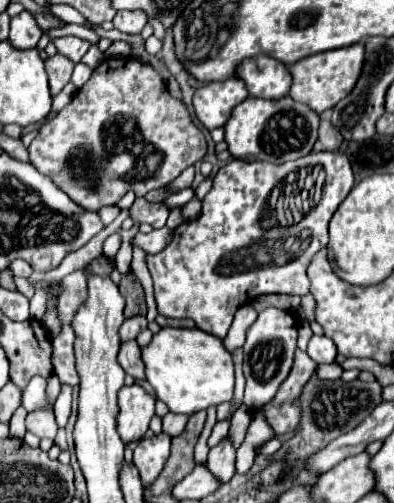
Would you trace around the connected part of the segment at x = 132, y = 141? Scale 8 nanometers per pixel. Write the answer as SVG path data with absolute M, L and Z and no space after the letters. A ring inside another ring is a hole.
M104 58L72 102L52 120L42 124L28 152L30 162L76 204L86 210L100 210L102 206L116 204L126 192L144 196L154 188L170 184L182 170L206 156L208 144L204 134L192 122L188 108L170 96L164 80L150 64L142 64L136 58ZM72 166L78 166L78 172L72 172Z

